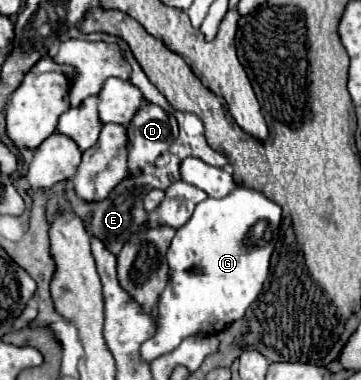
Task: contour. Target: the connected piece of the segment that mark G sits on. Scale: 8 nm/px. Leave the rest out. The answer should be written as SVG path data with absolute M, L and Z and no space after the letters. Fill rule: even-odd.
M237 186L229 196L225 198L207 198L201 204L197 204L191 220L181 226L167 250L167 262L169 262L169 284L163 290L159 304L157 304L157 330L155 334L141 344L141 360L153 362L155 358L173 352L183 338L195 334L195 332L207 332L207 334L217 334L221 332L227 324L243 318L245 310L255 302L259 296L263 282L269 272L269 258L273 252L273 234L277 234L281 222L281 208L271 202L267 196L263 196L257 190ZM259 222L267 222L267 232L263 240L267 240L263 246L249 246L247 244L247 234L251 228Z

